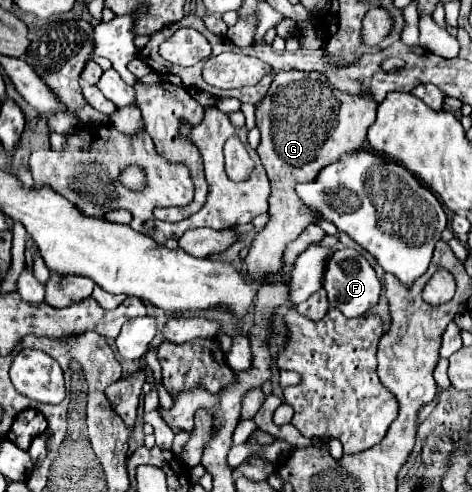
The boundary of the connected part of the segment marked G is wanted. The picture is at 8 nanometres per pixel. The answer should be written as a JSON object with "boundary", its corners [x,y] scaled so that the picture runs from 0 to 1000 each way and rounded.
{"boundary":[[[621,144],[621,161],[612,169],[587,169],[587,177],[570,177],[557,209],[540,213],[540,242],[544,258],[553,262],[553,291],[544,299],[544,311],[566,343],[570,372],[574,372],[574,396],[570,396],[570,449],[566,457],[540,478],[528,518],[519,522],[523,530],[523,551],[536,559],[540,571],[557,567],[561,559],[578,559],[583,551],[595,551],[595,526],[604,502],[625,490],[638,470],[663,453],[672,453],[680,441],[672,429],[659,421],[646,421],[646,413],[633,404],[625,376],[629,372],[655,372],[663,368],[676,348],[701,331],[714,331],[727,315],[761,307],[773,278],[778,262],[790,254],[799,230],[799,205],[773,189],[773,193],[739,193],[727,185],[714,185],[710,177],[697,173],[689,152],[676,144]]]}

